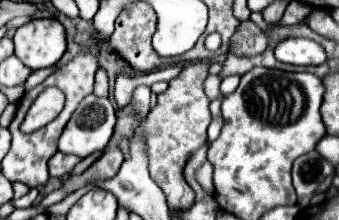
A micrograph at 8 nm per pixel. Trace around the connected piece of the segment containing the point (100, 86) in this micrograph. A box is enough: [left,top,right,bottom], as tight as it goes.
[93,68,109,96]

